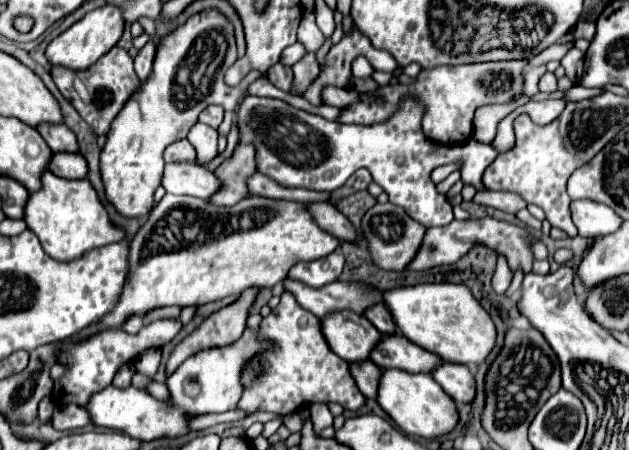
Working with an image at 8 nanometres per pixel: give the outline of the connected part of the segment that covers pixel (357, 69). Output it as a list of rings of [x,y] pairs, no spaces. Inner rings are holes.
[[[358,56],[352,64],[352,74],[357,78],[367,78],[374,72],[374,69],[364,56]]]

